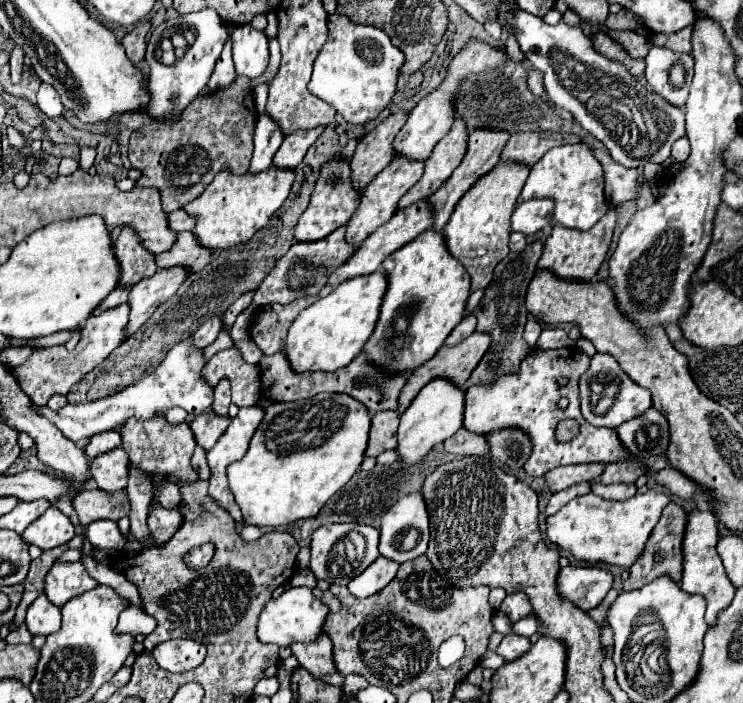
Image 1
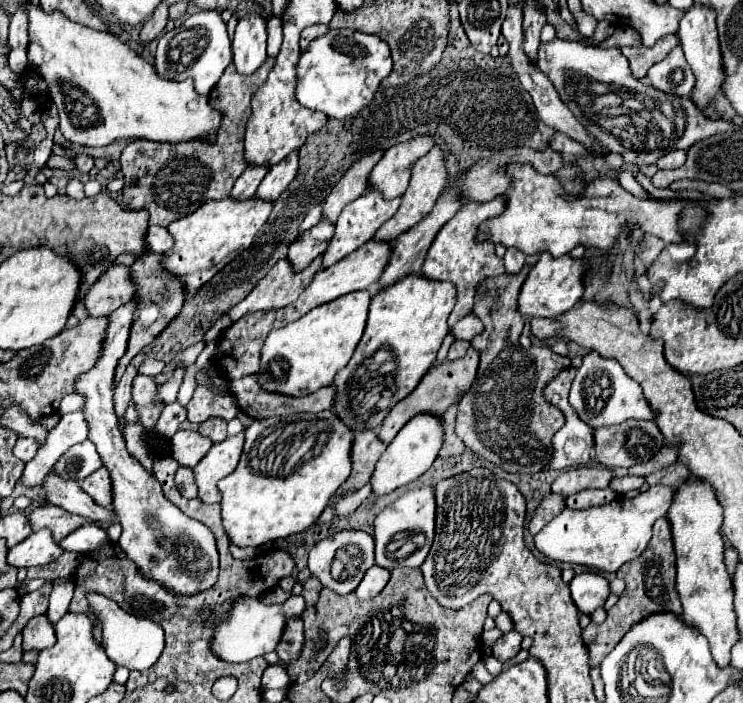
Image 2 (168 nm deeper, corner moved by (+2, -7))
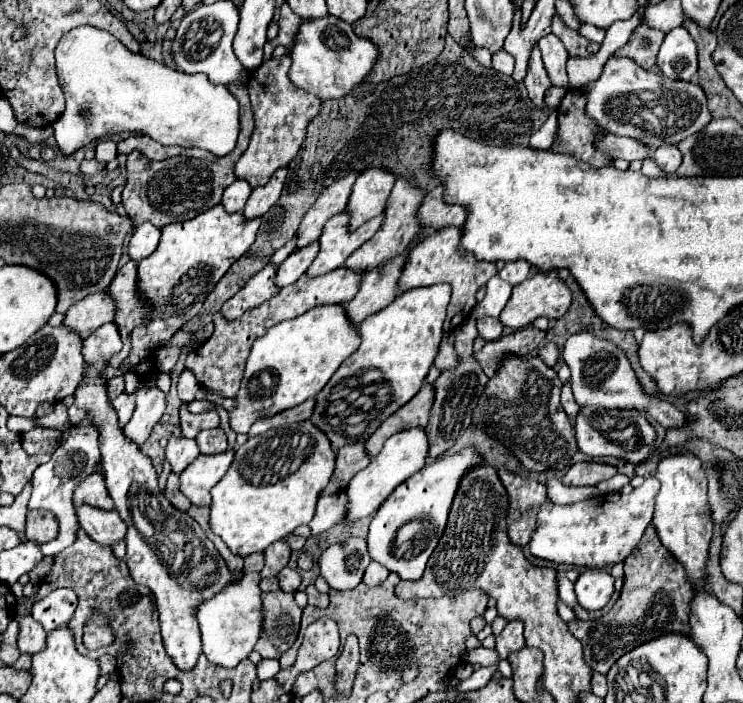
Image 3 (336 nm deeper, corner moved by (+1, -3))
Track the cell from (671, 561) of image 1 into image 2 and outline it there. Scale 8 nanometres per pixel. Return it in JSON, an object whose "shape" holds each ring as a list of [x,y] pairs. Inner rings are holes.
{"shape":[[[660,517],[654,523],[654,535],[650,539],[650,545],[644,549],[640,557],[634,561],[622,565],[622,569],[616,571],[620,579],[624,579],[626,589],[620,595],[620,601],[608,611],[608,617],[600,625],[636,625],[642,617],[654,615],[654,613],[682,613],[682,605],[676,593],[676,557],[672,547],[672,535],[670,535],[670,523],[666,517]]]}

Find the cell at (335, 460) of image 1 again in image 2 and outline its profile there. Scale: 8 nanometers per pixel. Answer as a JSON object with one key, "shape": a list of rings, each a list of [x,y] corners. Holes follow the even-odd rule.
{"shape":[[[332,411],[320,413],[292,413],[284,417],[270,417],[262,421],[252,421],[246,429],[246,443],[238,467],[224,479],[218,481],[222,493],[222,525],[230,543],[238,547],[260,547],[268,541],[278,541],[294,533],[308,529],[324,511],[328,499],[334,495],[338,485],[342,485],[350,475],[350,449],[352,449],[352,431],[336,417]],[[254,449],[270,449],[270,477],[254,473],[250,469],[250,455]]]}

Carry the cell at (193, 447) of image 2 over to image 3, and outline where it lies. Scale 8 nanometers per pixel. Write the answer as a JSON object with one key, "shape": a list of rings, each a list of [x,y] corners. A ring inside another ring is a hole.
{"shape":[[[171,437],[169,445],[165,449],[165,459],[171,463],[173,473],[181,473],[191,461],[199,457],[199,447],[195,439],[187,437]]]}

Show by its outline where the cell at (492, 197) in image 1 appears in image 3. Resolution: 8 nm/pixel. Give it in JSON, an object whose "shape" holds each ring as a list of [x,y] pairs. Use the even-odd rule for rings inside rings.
{"shape":[[[441,227],[433,233],[429,233],[423,241],[419,241],[403,267],[399,287],[401,289],[413,289],[413,287],[427,287],[435,283],[449,283],[453,287],[451,303],[447,307],[447,319],[445,319],[445,331],[455,329],[461,321],[465,321],[475,307],[477,299],[475,293],[479,287],[483,287],[493,275],[497,275],[497,267],[493,261],[479,261],[473,253],[463,251],[461,247],[461,227]]]}

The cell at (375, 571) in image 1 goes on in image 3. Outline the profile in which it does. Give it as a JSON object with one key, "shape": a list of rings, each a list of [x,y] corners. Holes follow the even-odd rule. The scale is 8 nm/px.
{"shape":[[[371,561],[369,567],[365,569],[363,583],[365,583],[365,585],[371,585],[371,587],[373,587],[373,585],[381,585],[381,583],[387,579],[387,575],[389,575],[389,571],[387,571],[383,565]]]}

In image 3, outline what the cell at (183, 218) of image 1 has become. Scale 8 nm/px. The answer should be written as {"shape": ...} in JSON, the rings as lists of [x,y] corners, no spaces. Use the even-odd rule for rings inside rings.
{"shape":[[[151,223],[139,225],[133,231],[131,241],[129,241],[129,255],[131,255],[131,259],[141,261],[141,259],[149,257],[157,249],[159,239],[161,239],[161,229],[157,229]]]}

